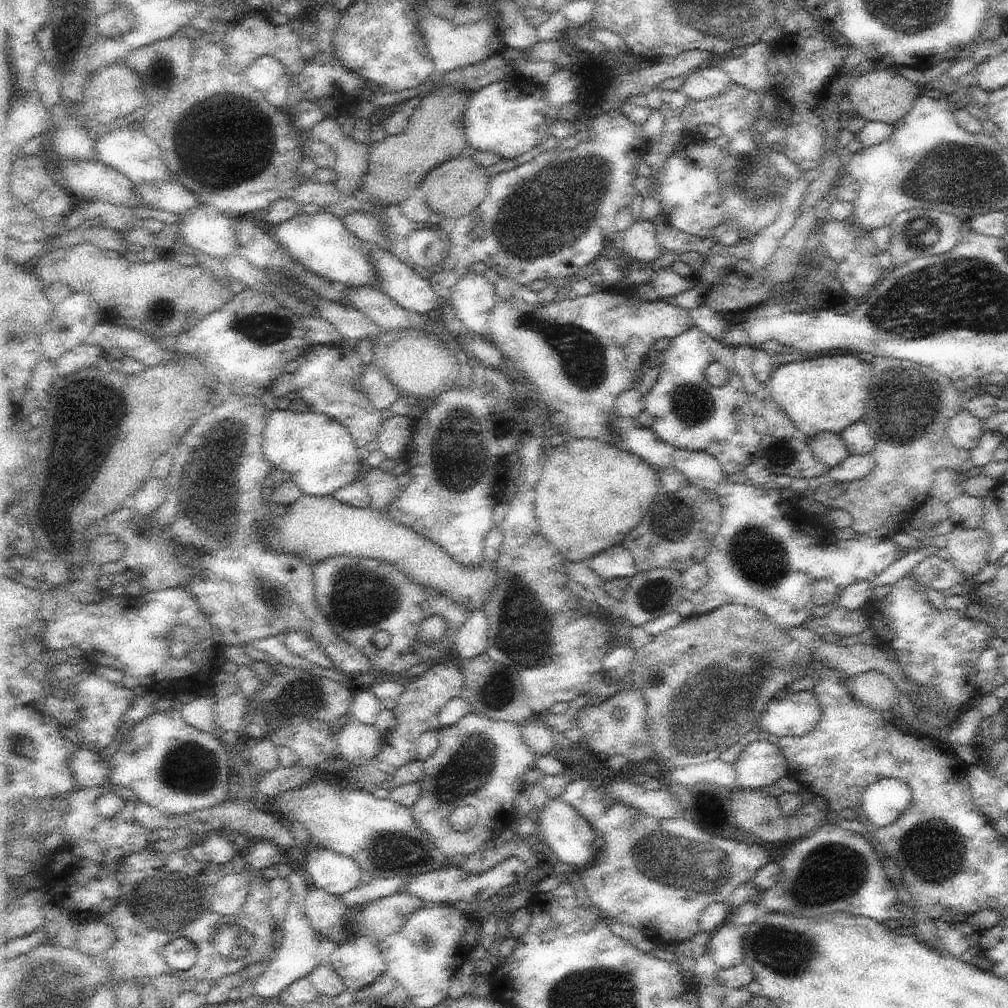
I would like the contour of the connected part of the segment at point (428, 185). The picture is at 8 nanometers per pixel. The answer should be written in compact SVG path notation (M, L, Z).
M460 153L428 172L418 188L432 213L459 219L475 211L486 200L491 190L491 178L473 157Z

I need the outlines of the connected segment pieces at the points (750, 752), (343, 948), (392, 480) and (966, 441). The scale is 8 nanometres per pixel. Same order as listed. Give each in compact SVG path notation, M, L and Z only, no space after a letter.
M752 741L733 763L737 784L749 789L774 786L780 778L788 776L787 760L780 749L768 741Z
M359 936L337 945L334 952L325 959L332 965L347 988L354 992L363 989L366 985L374 984L382 975L388 974L384 957L368 937Z
M367 467L364 470L361 478L369 488L373 509L386 511L389 504L398 496L401 488L396 477L392 472L382 471L380 467Z
M964 407L948 423L947 433L950 442L953 442L957 447L971 451L980 440L983 429L984 422Z

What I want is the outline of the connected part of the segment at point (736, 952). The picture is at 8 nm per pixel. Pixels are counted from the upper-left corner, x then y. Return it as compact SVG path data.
M724 924L718 927L718 930L713 935L709 936L709 940L707 948L711 949L711 958L720 971L743 962L745 950L738 927Z

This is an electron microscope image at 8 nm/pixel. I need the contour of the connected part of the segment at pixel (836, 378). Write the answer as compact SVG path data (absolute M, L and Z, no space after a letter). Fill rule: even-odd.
M821 354L808 360L797 360L795 362L778 364L765 387L769 389L768 398L775 401L790 420L795 424L798 433L811 439L824 431L842 434L846 428L856 421L862 420L866 412L866 405L870 394L870 366L852 354Z

